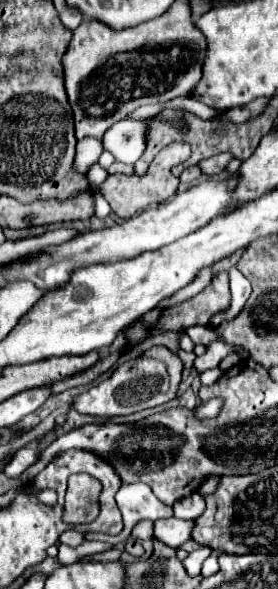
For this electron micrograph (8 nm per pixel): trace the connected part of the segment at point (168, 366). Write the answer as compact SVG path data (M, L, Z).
M162 345L153 346L137 358L119 364L111 376L103 378L91 390L77 396L73 408L81 414L111 418L111 416L123 416L123 414L133 414L133 412L161 406L175 398L181 380L181 370L183 364L175 352L167 350Z

